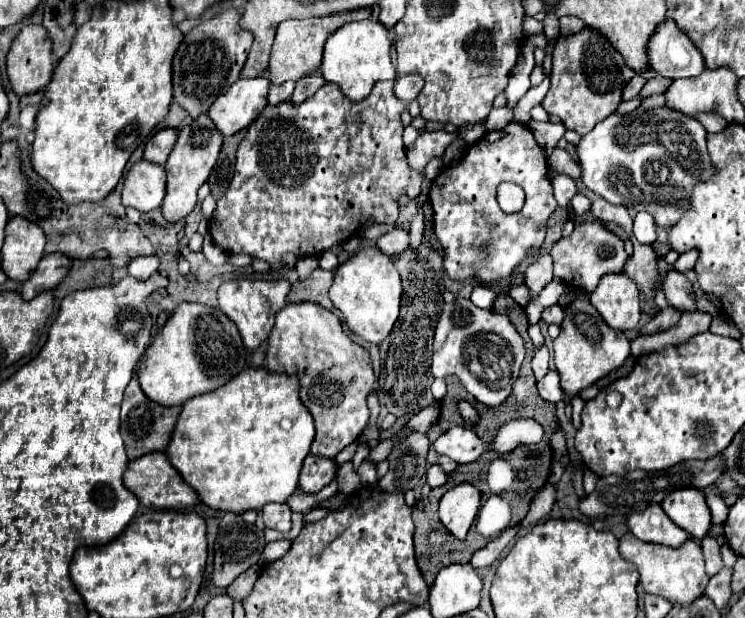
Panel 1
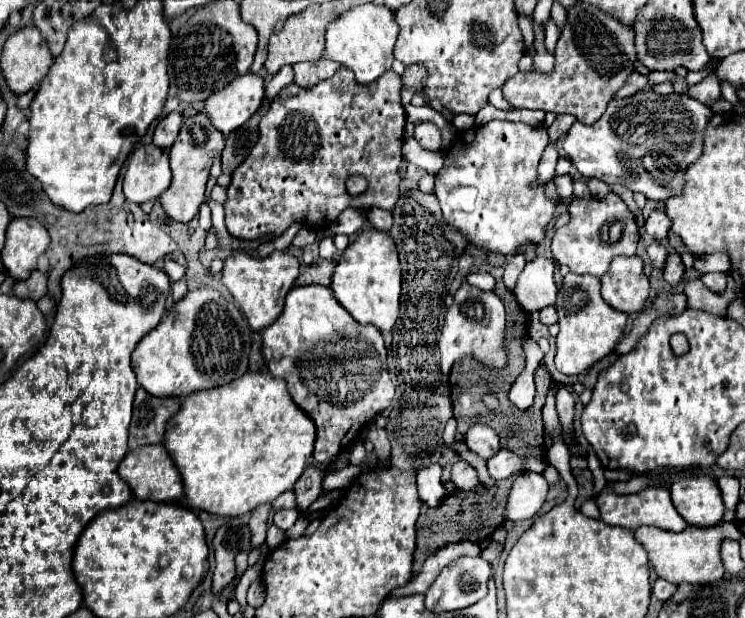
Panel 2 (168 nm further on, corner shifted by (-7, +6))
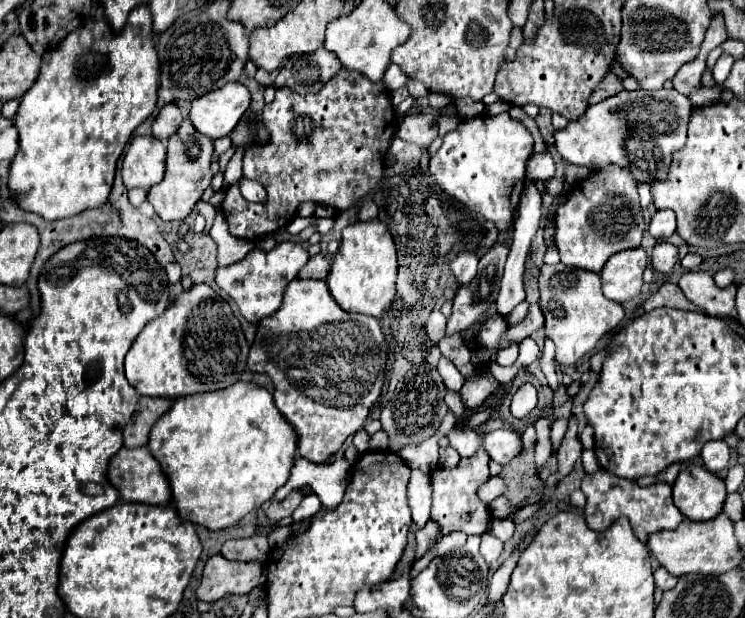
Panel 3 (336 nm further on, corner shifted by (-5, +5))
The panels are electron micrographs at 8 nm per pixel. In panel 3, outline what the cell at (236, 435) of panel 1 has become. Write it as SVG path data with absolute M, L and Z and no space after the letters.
M235 382L225 390L177 398L171 410L155 422L147 446L169 478L173 502L181 518L209 530L221 530L237 524L253 510L259 510L281 486L285 486L297 458L299 436L293 430L295 428L277 410L267 388L255 382Z

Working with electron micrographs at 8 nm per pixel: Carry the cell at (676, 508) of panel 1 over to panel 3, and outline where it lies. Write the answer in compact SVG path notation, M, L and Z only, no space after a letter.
M683 466L673 484L673 502L689 520L711 520L721 514L725 484L705 466Z

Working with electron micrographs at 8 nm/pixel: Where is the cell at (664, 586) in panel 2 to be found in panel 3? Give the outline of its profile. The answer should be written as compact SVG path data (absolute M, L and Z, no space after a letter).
M657 568L655 572L653 572L653 576L655 576L655 586L659 588L659 590L671 590L675 584L677 584L677 578L675 576L671 576L669 572L665 572L663 568Z

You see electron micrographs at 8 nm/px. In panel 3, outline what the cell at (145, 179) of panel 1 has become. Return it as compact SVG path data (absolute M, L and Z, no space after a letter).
M135 136L123 156L123 184L127 190L143 188L159 184L165 174L165 154L167 148L161 140L151 136Z

